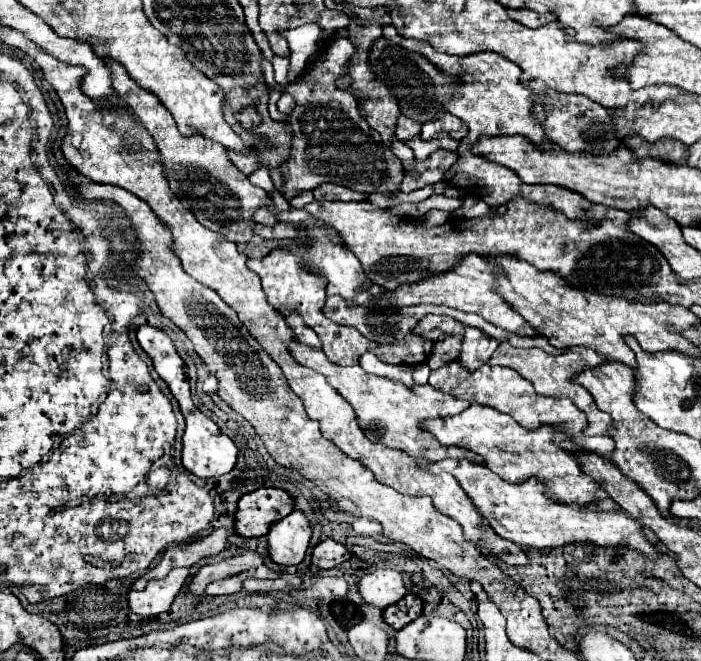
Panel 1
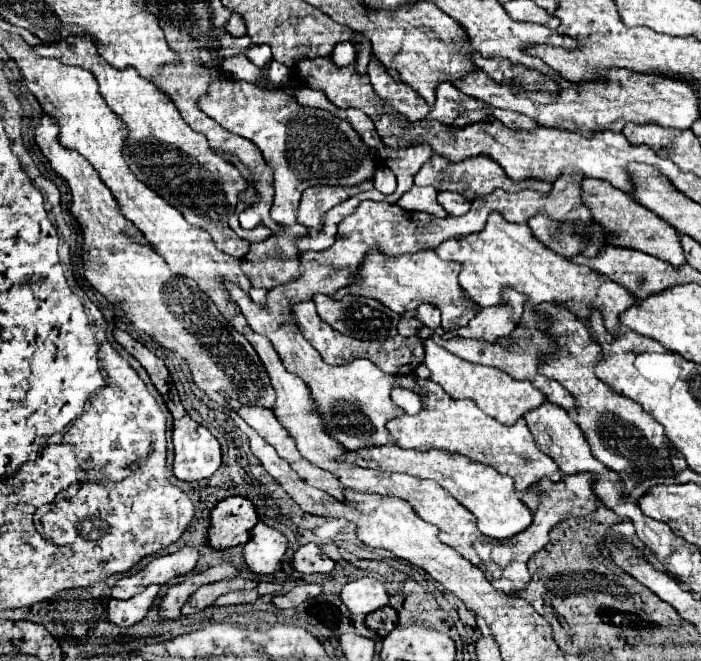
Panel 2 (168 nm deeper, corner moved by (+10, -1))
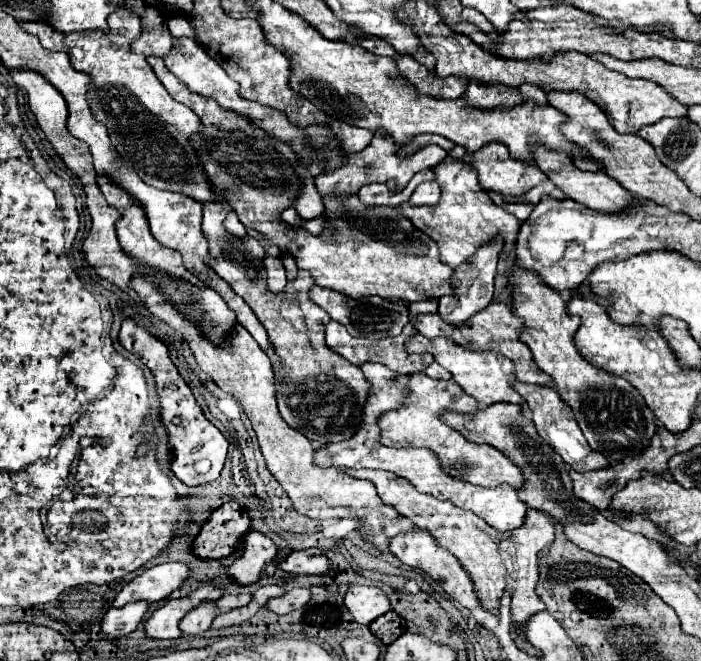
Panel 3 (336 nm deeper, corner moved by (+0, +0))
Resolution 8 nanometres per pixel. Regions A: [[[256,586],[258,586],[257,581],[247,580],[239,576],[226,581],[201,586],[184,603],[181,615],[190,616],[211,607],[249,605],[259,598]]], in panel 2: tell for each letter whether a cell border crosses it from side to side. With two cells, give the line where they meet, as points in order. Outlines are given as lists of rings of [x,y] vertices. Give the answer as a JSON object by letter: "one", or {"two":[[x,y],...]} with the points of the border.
{"A":{"two":[[255,589],[230,591],[219,596],[211,604],[212,606]]}}

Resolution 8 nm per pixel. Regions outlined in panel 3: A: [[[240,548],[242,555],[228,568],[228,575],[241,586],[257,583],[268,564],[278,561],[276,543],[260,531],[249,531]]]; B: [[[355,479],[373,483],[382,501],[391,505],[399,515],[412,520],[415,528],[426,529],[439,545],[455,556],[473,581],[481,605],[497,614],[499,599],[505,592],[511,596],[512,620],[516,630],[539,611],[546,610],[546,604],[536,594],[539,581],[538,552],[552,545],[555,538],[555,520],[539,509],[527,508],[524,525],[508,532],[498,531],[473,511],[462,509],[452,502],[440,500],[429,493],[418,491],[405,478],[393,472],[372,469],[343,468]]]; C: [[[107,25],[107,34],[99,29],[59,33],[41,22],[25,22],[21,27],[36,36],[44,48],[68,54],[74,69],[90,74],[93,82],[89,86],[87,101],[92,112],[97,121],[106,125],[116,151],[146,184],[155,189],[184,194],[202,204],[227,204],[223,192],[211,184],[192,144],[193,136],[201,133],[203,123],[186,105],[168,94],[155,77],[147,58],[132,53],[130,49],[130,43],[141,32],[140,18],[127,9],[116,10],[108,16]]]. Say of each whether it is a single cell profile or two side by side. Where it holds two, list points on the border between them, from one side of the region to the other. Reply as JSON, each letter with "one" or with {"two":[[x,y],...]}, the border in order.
{"A":"one","B":"one","C":"one"}

